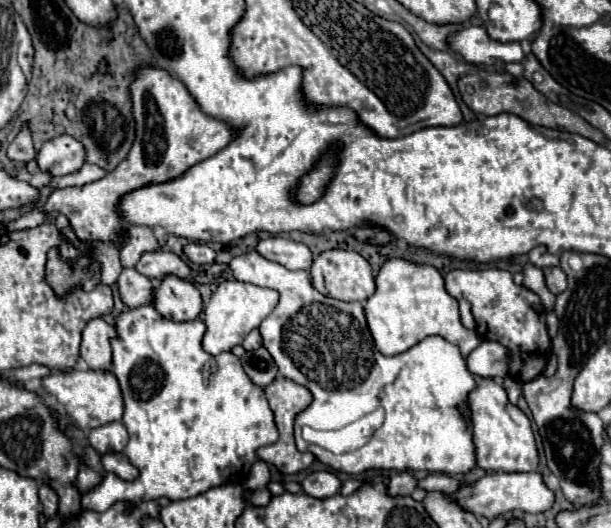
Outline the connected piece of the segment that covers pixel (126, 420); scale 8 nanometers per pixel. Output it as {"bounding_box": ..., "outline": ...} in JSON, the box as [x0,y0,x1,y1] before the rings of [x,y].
{"bounding_box":[82,305,278,511],"outline":[[[152,305],[120,313],[116,319],[116,331],[118,339],[112,341],[112,373],[116,375],[124,395],[122,423],[130,435],[124,453],[140,471],[140,477],[136,481],[122,481],[112,473],[104,473],[102,487],[82,495],[82,507],[88,511],[106,511],[118,501],[142,503],[158,497],[174,501],[196,497],[198,493],[206,493],[210,487],[218,487],[234,479],[242,481],[246,467],[250,469],[258,461],[256,451],[278,441],[278,429],[264,389],[248,379],[240,359],[232,353],[220,353],[214,357],[202,349],[202,337],[206,333],[204,321],[176,323],[164,319]]]}

